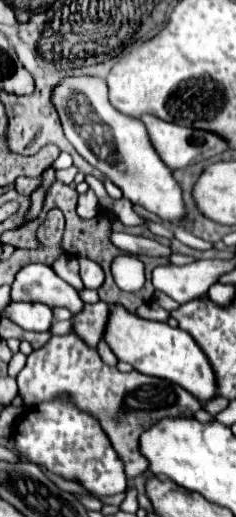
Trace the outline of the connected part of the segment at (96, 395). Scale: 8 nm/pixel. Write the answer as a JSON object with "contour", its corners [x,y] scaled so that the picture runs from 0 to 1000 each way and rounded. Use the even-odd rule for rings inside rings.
{"contour":[[[318,642],[284,650],[225,650],[182,673],[140,677],[106,712],[72,727],[72,743],[106,789],[199,774],[242,774],[250,766],[292,766],[343,797],[403,805],[462,843],[487,874],[521,890],[547,928],[572,928],[631,905],[623,886],[589,874],[589,843],[606,832],[640,828],[691,809],[818,809],[852,789],[852,778],[750,743],[657,727],[614,727],[581,716],[513,720],[453,708],[411,673],[369,669]]]}

